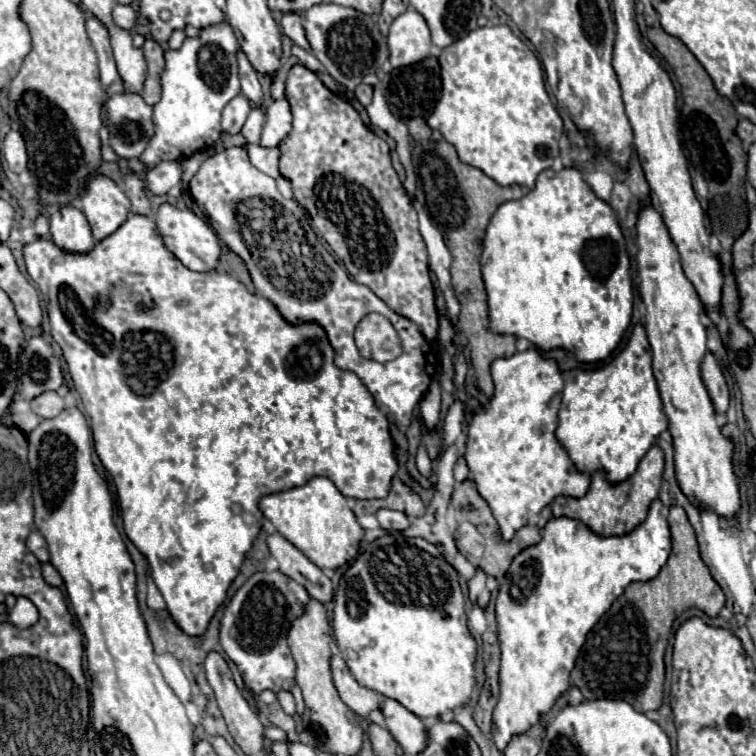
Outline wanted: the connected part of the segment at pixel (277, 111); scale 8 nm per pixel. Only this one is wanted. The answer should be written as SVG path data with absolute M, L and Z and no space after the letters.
M276 99L273 105L265 109L265 127L261 133L261 147L277 147L279 141L286 137L292 129L292 113L288 101Z

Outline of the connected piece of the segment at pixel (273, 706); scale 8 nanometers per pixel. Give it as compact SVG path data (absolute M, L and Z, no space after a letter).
M271 691L271 693L261 693L261 695L257 695L257 707L259 707L259 711L261 711L275 727L279 727L279 729L283 729L283 731L287 733L287 741L299 741L299 735L297 735L297 731L295 731L295 721L293 721L293 717L287 715L287 713L281 709L281 705L279 705L279 701L277 701L277 697L275 697L273 691Z

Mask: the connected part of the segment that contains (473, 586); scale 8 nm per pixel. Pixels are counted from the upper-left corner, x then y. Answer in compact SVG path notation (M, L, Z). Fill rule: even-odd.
M477 569L477 575L469 581L469 599L471 599L475 605L479 605L481 609L487 607L489 597L491 597L491 593L489 593L487 587L485 587L485 579L487 579L487 575L485 575L481 569Z

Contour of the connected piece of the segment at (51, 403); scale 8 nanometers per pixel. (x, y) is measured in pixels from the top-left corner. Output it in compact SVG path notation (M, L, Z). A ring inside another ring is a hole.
M47 391L31 401L31 409L43 419L51 419L59 415L65 409L65 405L63 405L63 399L55 391Z

